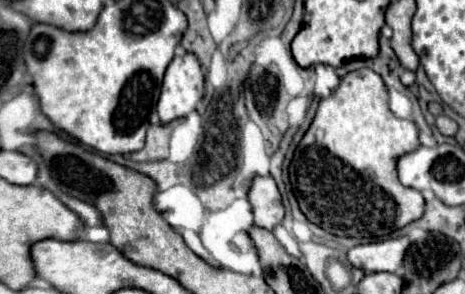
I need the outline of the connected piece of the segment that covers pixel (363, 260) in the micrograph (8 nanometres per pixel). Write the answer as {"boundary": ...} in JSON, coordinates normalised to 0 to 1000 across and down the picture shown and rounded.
{"boundary":[[[845,810],[828,823],[802,823],[802,830],[776,830],[746,857],[751,891],[794,925],[854,925],[862,912],[862,884],[871,884],[871,857],[880,844],[884,810]]]}

